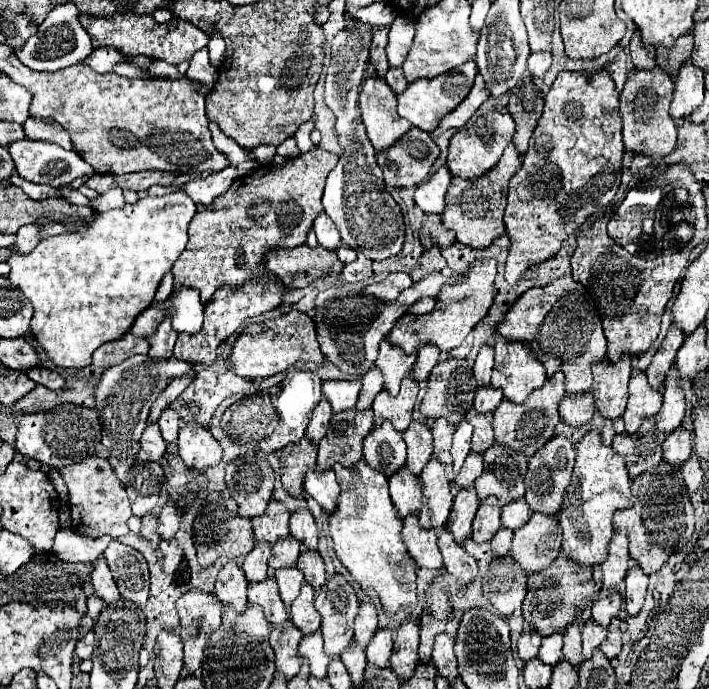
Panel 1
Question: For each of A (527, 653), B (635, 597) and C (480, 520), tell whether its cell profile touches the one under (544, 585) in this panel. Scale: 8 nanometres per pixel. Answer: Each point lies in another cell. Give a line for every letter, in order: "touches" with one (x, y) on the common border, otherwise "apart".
A: touches (536, 632)
B: apart
C: apart

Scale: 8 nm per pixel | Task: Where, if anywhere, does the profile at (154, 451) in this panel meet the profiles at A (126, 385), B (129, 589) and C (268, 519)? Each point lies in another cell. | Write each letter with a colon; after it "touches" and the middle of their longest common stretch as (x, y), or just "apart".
A: touches (139, 441)
B: apart
C: apart

